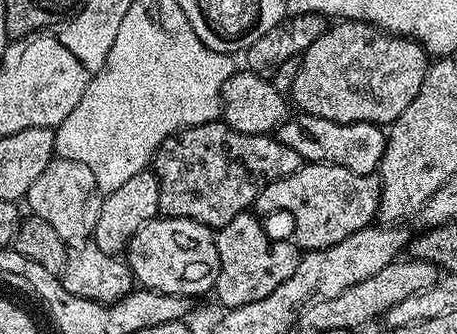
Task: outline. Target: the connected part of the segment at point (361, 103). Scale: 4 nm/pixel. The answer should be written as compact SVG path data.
M337 20L299 58L292 77L290 101L301 113L318 115L345 125L346 123L370 123L381 127L391 126L392 122L410 107L414 95L422 87L428 74L429 54L419 41L389 33L368 21Z

